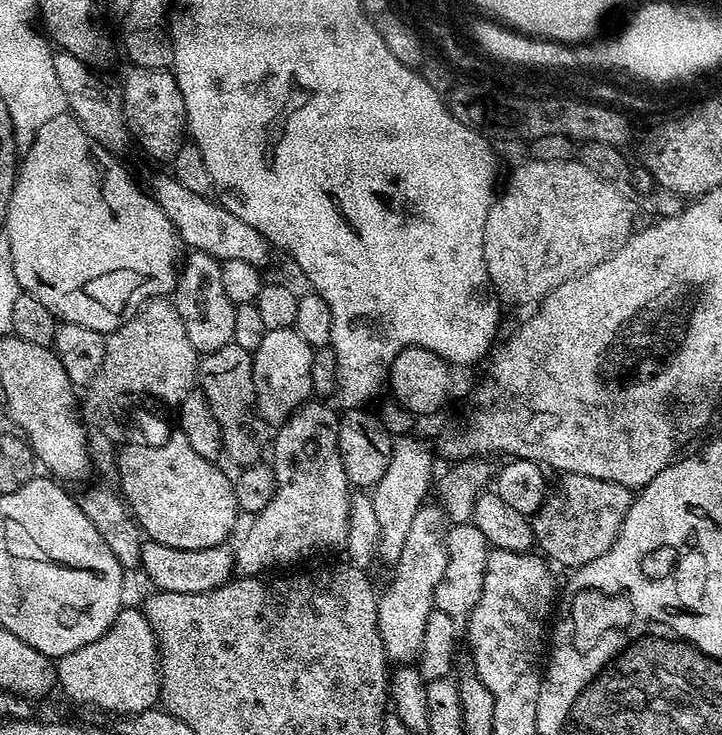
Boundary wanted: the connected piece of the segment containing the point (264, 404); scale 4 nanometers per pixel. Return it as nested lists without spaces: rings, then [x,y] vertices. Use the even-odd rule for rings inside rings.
[[[291,328],[265,332],[262,346],[252,353],[256,406],[269,425],[279,426],[297,411],[296,408],[307,396],[313,395],[310,382],[310,362],[314,349]]]

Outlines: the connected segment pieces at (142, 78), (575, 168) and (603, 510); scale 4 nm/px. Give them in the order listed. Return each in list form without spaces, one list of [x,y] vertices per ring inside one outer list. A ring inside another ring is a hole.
[[[133,67],[131,71],[124,80],[124,96],[122,95],[129,137],[135,143],[136,140],[140,143],[141,150],[150,159],[171,162],[186,143],[188,115],[182,102],[182,90],[178,90],[178,82],[171,71],[137,67]]]
[[[569,158],[558,162],[528,160],[523,163],[513,170],[508,185],[505,188],[503,185],[502,191],[493,199],[492,209],[486,218],[486,226],[484,227],[484,261],[488,271],[489,285],[494,289],[494,292],[496,288],[497,294],[502,299],[509,300],[512,304],[528,304],[531,300],[539,302],[559,284],[564,284],[567,280],[571,280],[572,277],[580,275],[581,272],[587,272],[595,264],[601,264],[606,257],[612,255],[628,239],[634,228],[634,225],[632,225],[632,212],[628,209],[627,202],[624,201],[624,192],[600,180],[582,164],[577,163],[575,159]]]
[[[564,474],[559,479],[556,489],[547,493],[544,505],[531,517],[532,535],[549,561],[557,560],[571,570],[579,570],[612,549],[634,496],[614,482],[582,474]]]

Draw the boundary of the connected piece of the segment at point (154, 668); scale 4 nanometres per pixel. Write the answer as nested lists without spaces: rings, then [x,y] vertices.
[[[121,607],[120,615],[100,639],[58,660],[58,684],[70,699],[104,712],[117,712],[120,718],[157,707],[162,675],[154,630],[139,607],[128,607]]]

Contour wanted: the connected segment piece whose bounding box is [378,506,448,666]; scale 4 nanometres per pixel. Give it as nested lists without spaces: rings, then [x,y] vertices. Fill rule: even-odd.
[[[424,506],[410,526],[394,566],[396,577],[378,600],[380,637],[384,643],[384,653],[396,666],[411,665],[419,657],[428,615],[434,610],[436,587],[438,582],[442,582],[448,565],[448,546],[445,537],[442,534],[440,537],[440,524],[432,520],[429,508]]]

